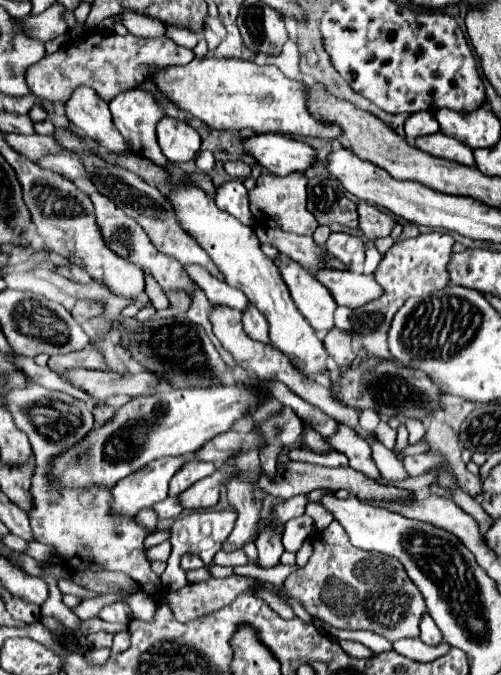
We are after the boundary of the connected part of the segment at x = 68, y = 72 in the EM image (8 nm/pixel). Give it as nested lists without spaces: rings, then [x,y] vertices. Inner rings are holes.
[[[88,34],[86,44],[80,48],[60,48],[56,54],[44,56],[38,64],[34,64],[26,72],[26,82],[30,92],[40,102],[66,102],[70,92],[78,86],[90,86],[102,96],[102,100],[110,102],[116,94],[126,88],[134,88],[144,82],[154,70],[162,70],[166,66],[180,66],[194,60],[194,52],[174,44],[168,38],[136,38],[134,34],[118,36],[118,34]]]

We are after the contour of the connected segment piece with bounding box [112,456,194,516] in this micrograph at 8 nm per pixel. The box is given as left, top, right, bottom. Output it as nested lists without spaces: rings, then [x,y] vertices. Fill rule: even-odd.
[[[166,456],[166,460],[154,460],[154,464],[146,464],[146,468],[142,468],[142,472],[134,472],[134,476],[126,476],[126,480],[120,480],[112,492],[114,494],[114,512],[134,516],[142,508],[150,508],[156,502],[162,502],[168,496],[170,478],[190,460],[194,460],[194,456],[192,458],[188,458],[188,456]]]

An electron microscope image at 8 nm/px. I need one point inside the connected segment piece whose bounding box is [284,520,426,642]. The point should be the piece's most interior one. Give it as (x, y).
(348, 588)

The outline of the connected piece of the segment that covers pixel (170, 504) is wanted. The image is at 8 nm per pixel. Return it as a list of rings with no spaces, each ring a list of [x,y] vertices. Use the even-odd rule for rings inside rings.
[[[168,496],[162,504],[156,504],[154,510],[156,510],[158,518],[176,518],[178,514],[182,514],[184,508],[178,504],[178,498],[170,498]]]

